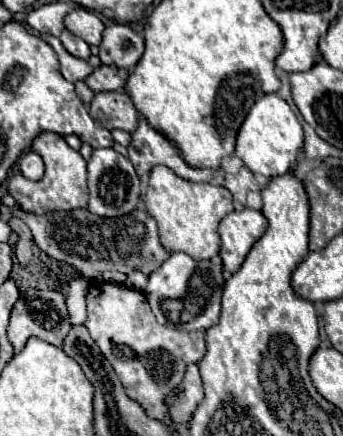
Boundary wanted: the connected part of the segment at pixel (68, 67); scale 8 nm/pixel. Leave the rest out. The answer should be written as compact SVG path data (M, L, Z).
M22 21L22 25L30 31L30 34L38 35L40 38L44 39L44 41L48 41L52 47L54 47L54 51L58 53L58 59L60 59L60 65L62 65L62 75L64 75L64 79L68 79L68 81L72 81L72 83L76 83L76 81L82 81L82 79L86 79L94 69L88 65L88 61L84 61L84 59L78 59L78 57L72 57L62 45L60 45L60 40L57 37L52 37L50 34L42 35L38 33L38 31L34 29L30 29L24 21Z

